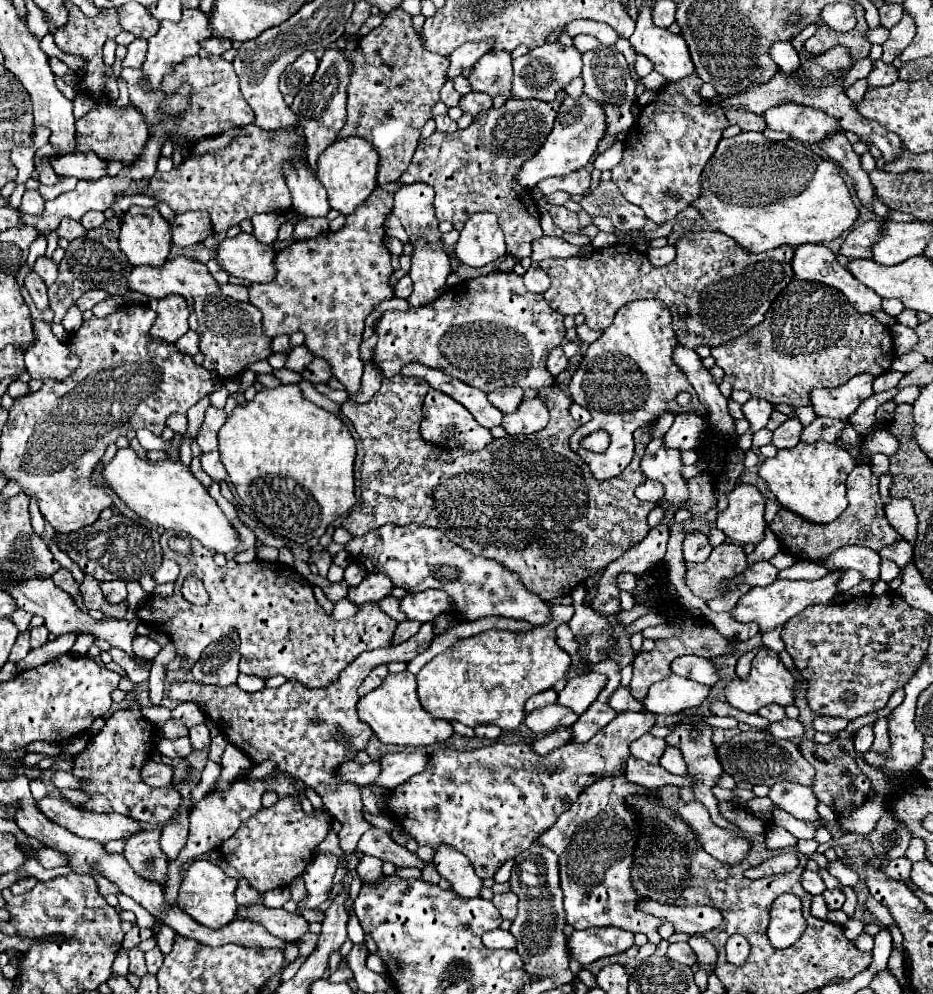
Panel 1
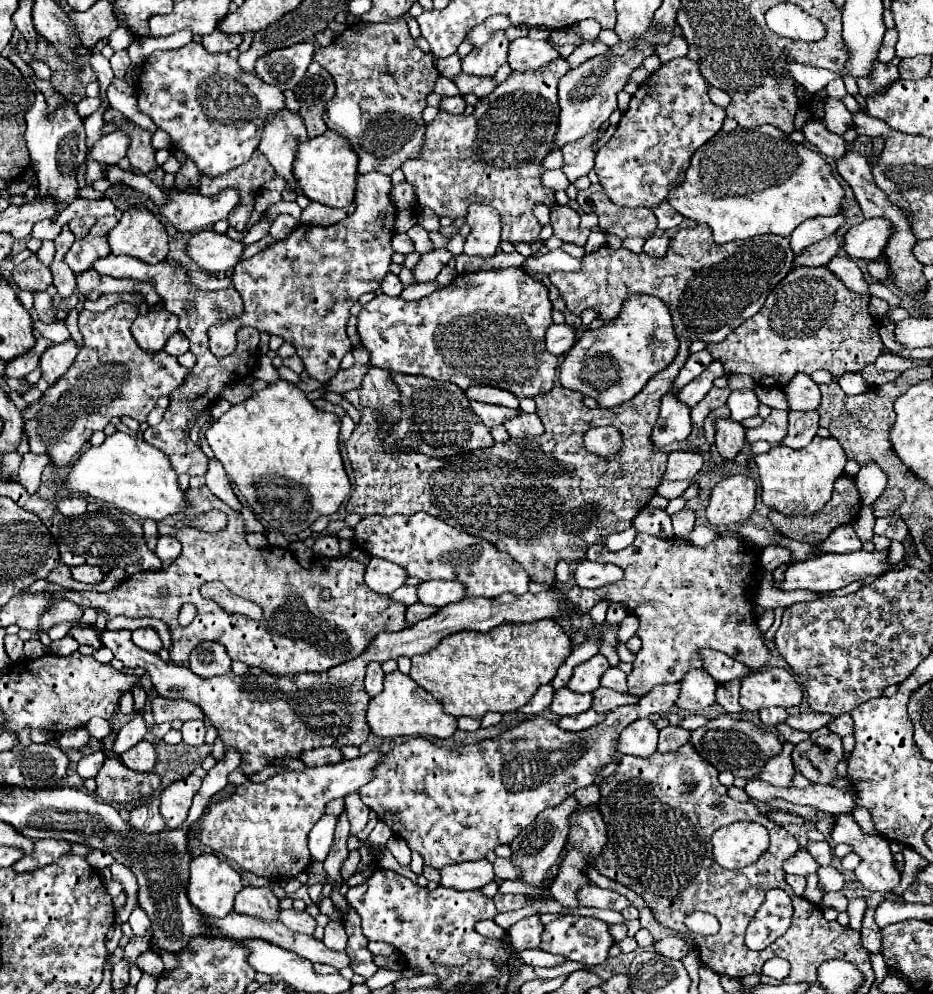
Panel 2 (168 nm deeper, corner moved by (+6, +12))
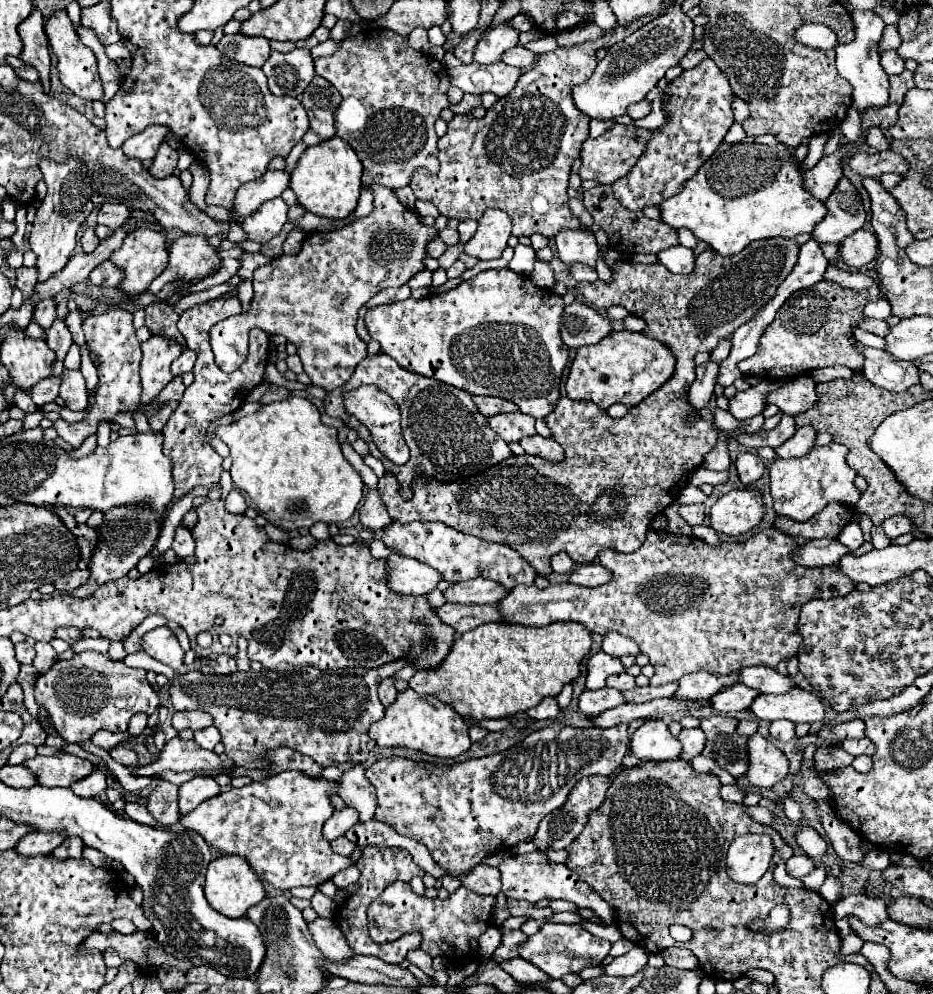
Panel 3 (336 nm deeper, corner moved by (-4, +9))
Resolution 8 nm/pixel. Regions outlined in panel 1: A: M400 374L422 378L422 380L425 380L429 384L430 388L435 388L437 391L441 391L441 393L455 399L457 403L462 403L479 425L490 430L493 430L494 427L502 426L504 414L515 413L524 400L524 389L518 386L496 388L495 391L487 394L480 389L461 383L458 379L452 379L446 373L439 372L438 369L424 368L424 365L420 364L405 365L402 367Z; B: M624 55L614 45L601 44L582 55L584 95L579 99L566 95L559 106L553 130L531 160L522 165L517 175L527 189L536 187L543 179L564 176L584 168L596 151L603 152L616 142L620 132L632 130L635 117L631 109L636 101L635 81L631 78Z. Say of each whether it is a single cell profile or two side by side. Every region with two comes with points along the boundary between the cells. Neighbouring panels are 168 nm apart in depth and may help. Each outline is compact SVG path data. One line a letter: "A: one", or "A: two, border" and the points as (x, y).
A: two, border (488, 394), (486, 396), (487, 399), (504, 413)
B: two, border (584, 94), (596, 99), (604, 111), (606, 132), (597, 147), (598, 150)

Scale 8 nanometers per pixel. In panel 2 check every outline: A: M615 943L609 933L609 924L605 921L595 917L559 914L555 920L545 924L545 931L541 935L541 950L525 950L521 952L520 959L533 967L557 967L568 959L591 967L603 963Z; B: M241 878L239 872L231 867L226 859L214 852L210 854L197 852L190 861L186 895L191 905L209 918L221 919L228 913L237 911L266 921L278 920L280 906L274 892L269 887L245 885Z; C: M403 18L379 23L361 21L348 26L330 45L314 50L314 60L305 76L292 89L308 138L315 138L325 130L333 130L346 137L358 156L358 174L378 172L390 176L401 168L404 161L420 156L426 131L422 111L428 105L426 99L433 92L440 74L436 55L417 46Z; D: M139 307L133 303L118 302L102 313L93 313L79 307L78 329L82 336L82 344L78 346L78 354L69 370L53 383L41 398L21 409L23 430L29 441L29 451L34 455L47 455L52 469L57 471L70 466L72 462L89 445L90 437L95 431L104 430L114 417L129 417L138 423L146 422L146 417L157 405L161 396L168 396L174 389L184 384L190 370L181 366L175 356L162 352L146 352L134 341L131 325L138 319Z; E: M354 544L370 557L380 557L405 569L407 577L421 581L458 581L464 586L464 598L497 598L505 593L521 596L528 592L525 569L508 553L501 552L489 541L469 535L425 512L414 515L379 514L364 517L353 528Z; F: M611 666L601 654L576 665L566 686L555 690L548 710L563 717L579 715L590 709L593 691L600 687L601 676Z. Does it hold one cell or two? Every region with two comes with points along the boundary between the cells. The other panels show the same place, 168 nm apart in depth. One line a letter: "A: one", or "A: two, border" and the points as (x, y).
A: two, border (541, 950), (562, 954), (567, 959)
B: two, border (245, 885), (234, 897), (234, 910)
C: two, border (314, 60), (328, 72), (335, 86), (334, 95), (327, 102), (323, 114), (327, 129)
D: one
E: one
F: two, border (565, 686), (575, 692), (589, 692), (591, 694)

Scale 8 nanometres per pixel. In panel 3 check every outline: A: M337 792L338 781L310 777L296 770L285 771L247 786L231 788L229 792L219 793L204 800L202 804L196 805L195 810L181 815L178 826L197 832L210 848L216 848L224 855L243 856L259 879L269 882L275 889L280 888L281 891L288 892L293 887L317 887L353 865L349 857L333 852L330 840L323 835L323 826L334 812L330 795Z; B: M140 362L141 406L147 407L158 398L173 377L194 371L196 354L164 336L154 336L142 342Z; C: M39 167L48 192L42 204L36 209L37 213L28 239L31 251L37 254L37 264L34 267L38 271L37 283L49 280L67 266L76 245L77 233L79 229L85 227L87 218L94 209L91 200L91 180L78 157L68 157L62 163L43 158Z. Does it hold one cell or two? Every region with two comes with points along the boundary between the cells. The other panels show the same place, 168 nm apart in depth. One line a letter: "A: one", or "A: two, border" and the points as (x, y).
A: one
B: two, border (184, 349), (170, 364), (170, 372), (174, 376)
C: one

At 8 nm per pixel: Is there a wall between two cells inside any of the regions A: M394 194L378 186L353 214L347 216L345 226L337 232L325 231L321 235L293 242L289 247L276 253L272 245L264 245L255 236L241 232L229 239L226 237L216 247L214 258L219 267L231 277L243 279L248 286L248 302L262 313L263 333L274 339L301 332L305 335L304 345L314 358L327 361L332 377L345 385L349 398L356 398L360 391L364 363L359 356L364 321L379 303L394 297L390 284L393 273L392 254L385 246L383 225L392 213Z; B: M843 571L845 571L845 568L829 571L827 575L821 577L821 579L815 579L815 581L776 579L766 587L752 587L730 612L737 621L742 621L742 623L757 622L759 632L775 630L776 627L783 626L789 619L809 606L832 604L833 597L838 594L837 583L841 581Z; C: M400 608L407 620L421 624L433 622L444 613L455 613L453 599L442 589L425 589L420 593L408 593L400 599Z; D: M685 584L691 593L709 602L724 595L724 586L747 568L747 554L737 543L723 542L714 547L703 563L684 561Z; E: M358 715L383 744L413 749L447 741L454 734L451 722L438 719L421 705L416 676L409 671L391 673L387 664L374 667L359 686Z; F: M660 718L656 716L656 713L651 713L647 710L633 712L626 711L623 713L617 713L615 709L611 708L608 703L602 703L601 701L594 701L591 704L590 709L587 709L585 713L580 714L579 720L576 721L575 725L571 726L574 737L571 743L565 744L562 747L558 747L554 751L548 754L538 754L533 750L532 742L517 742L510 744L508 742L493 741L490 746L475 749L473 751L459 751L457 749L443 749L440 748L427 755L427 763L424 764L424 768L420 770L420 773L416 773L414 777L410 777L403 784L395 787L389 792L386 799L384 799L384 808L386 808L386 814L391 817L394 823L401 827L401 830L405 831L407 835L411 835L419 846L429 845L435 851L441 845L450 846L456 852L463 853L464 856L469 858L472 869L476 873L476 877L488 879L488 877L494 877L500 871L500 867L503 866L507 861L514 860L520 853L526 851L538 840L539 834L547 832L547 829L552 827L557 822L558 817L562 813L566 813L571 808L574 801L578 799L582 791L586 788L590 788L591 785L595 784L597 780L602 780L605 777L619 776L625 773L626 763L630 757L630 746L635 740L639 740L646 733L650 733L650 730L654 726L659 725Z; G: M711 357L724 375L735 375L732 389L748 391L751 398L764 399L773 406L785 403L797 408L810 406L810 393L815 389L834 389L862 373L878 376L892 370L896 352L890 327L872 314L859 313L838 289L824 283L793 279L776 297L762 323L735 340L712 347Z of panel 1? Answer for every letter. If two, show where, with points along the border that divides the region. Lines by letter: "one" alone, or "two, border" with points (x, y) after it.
A: two, border (276, 253), (273, 260), (275, 274), (272, 279), (269, 281), (251, 282), (247, 285)
B: one
C: one
D: one
E: two, border (390, 672), (374, 691), (365, 693), (360, 697)
F: two, border (618, 713), (613, 720), (605, 724), (585, 742), (572, 742)
G: one

